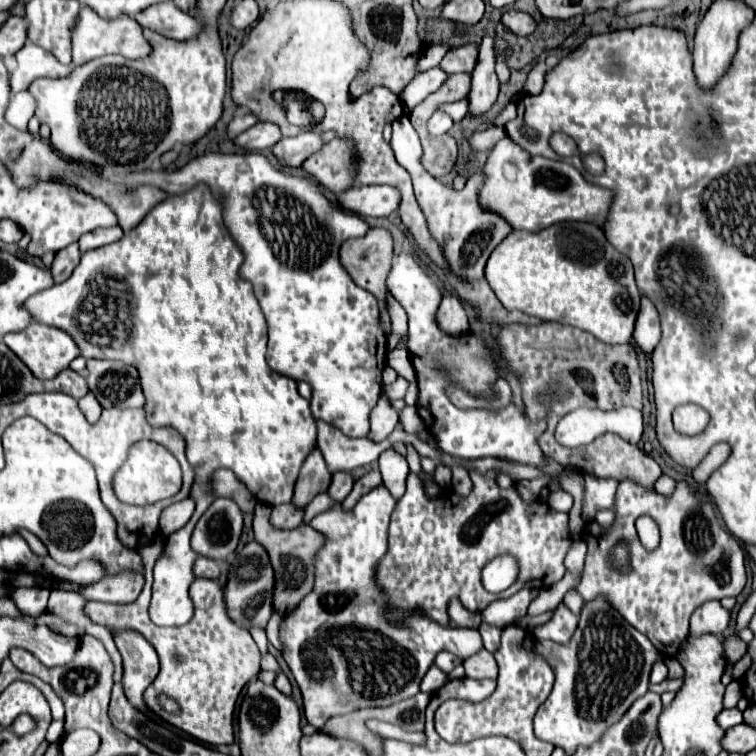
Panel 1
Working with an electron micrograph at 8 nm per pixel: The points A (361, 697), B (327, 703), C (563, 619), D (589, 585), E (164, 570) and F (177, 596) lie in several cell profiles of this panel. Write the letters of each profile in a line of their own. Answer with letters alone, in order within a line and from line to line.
A B
C
D
E F

